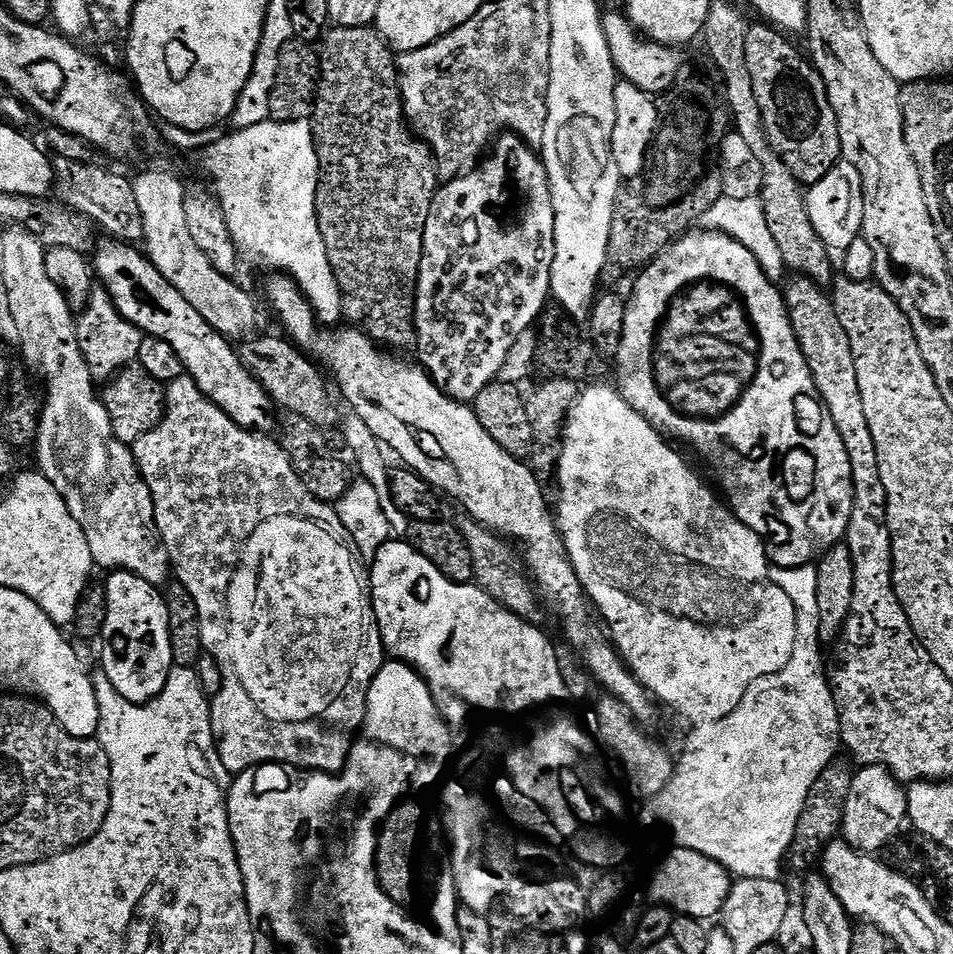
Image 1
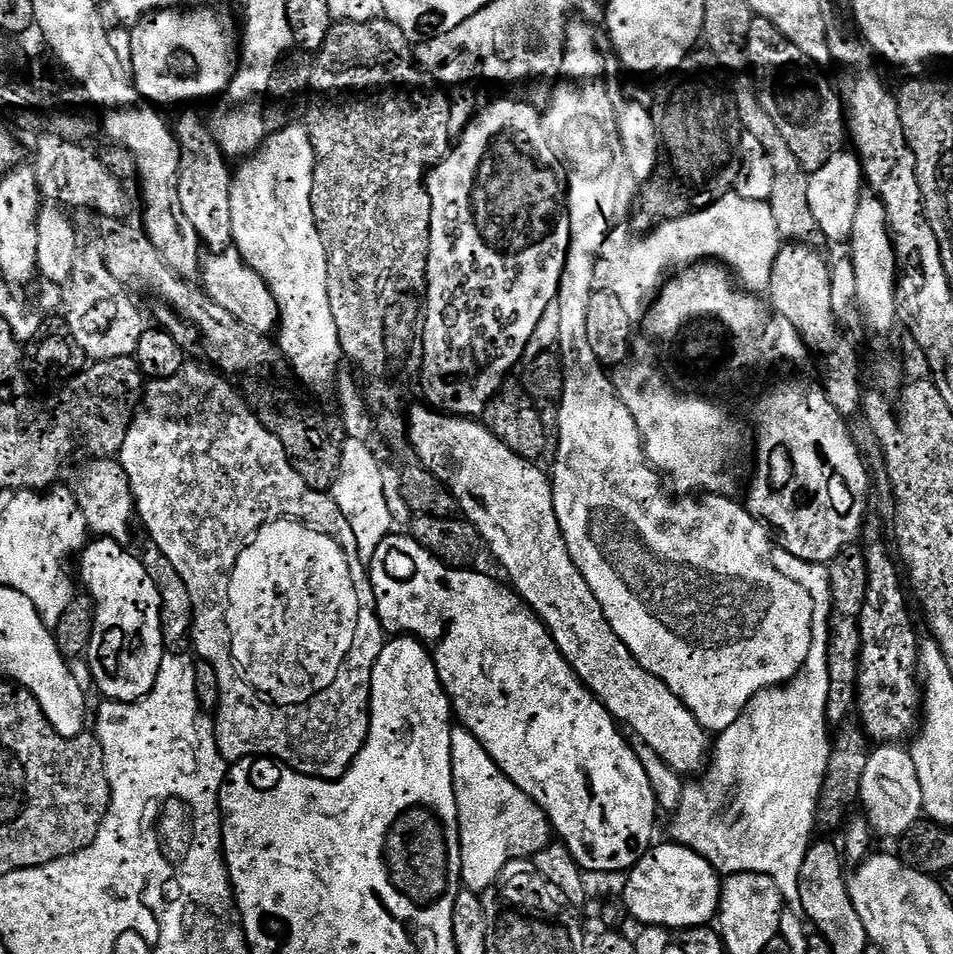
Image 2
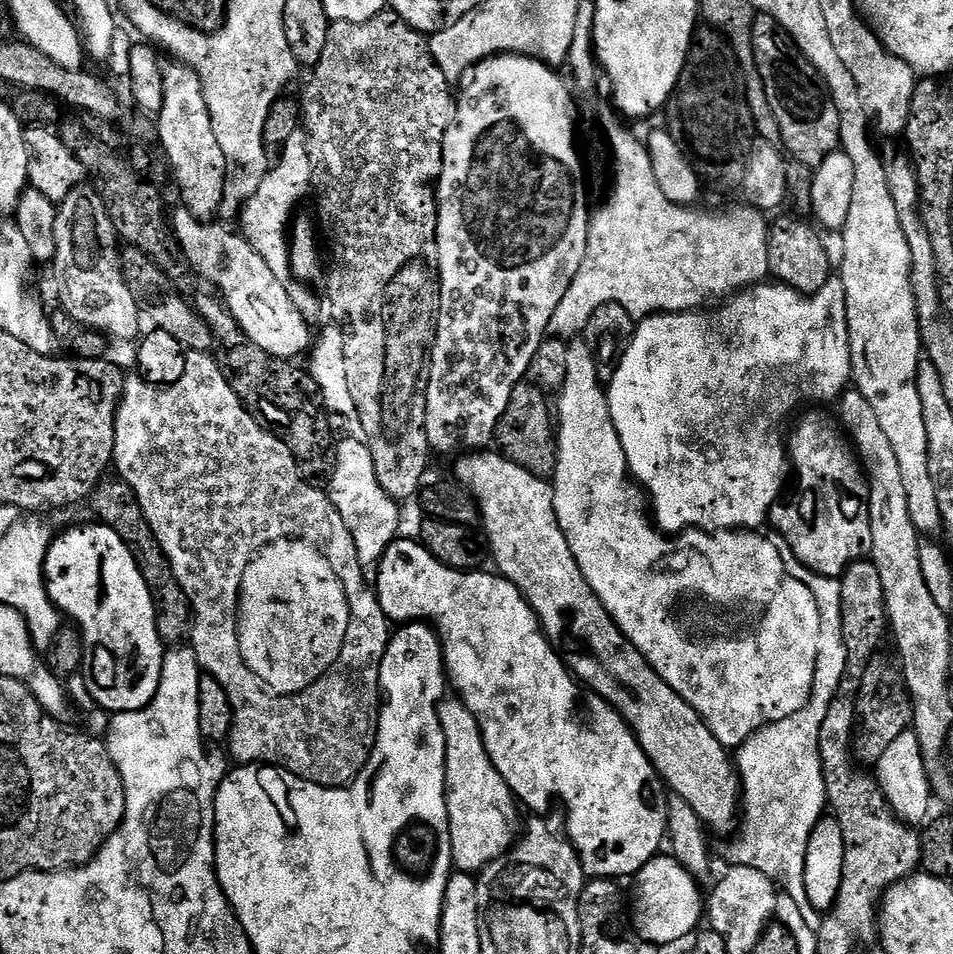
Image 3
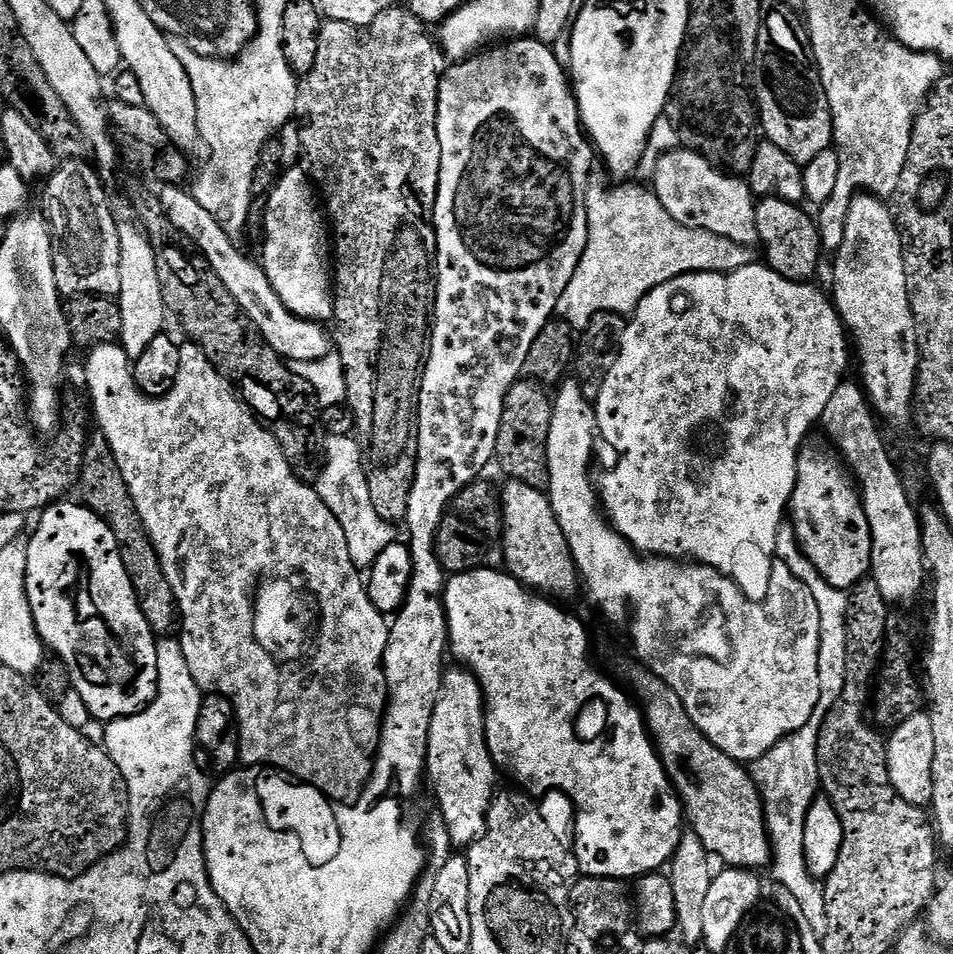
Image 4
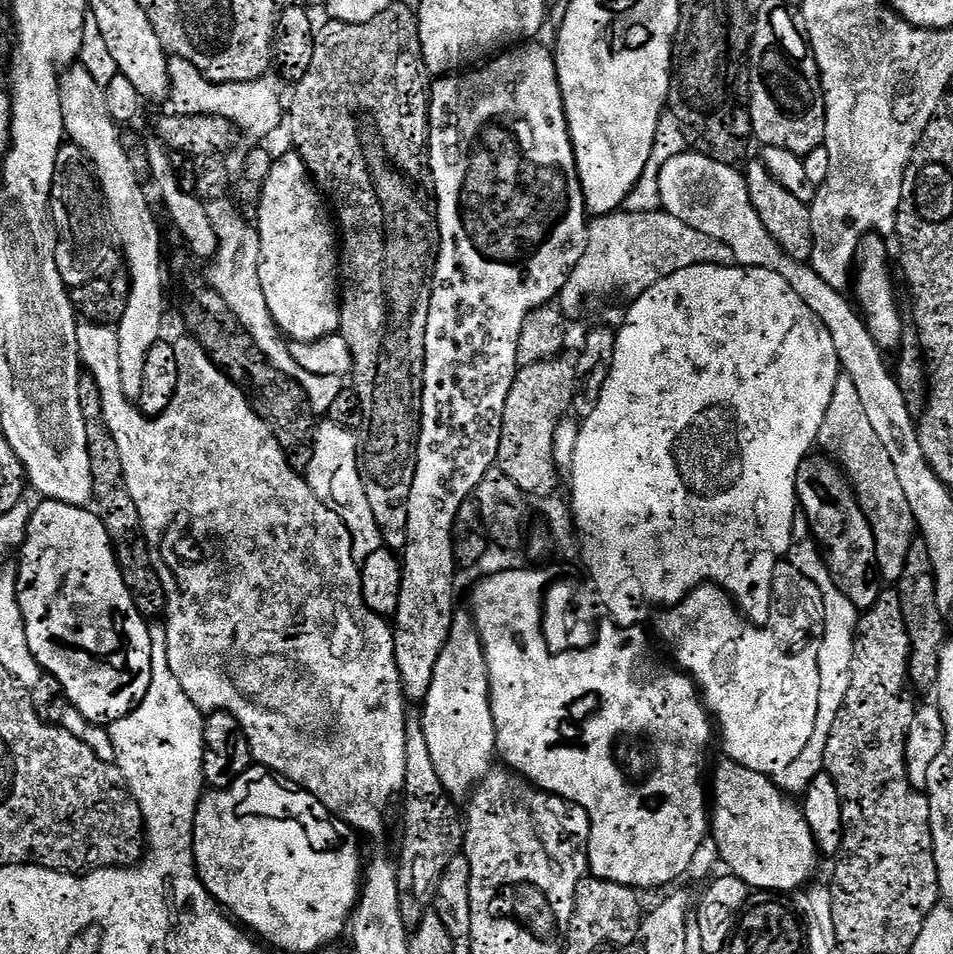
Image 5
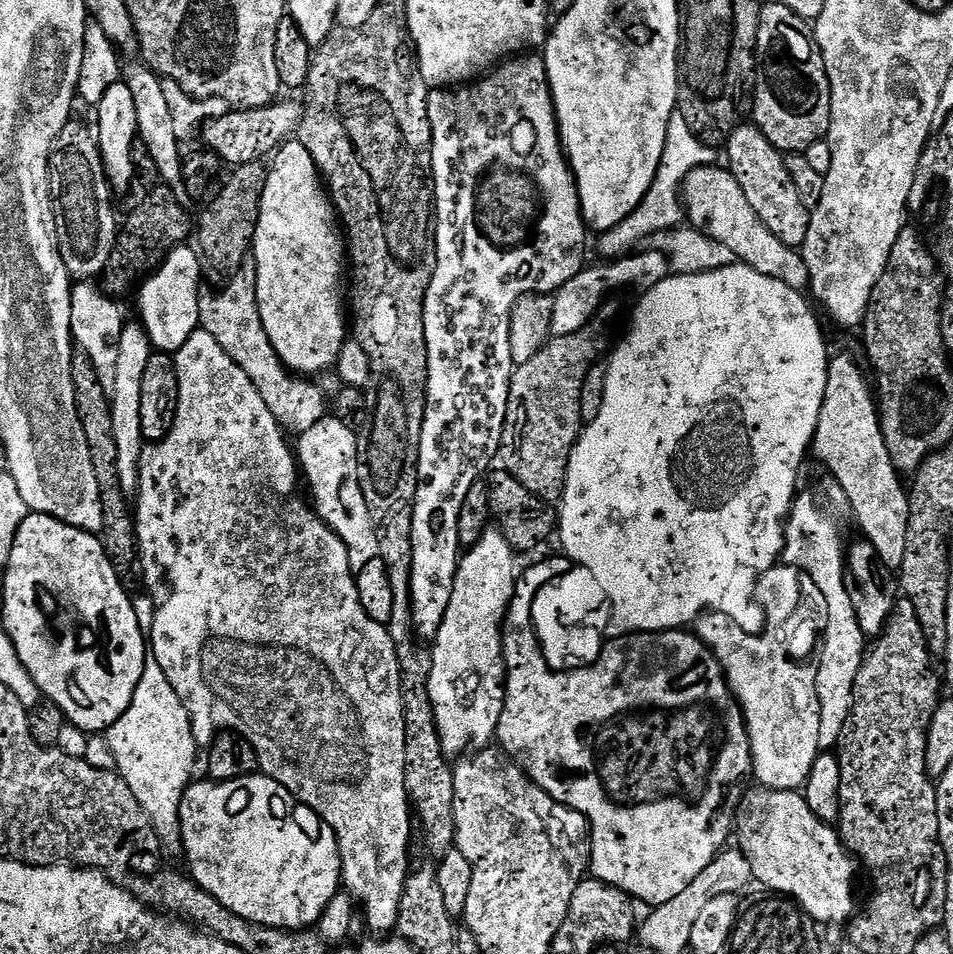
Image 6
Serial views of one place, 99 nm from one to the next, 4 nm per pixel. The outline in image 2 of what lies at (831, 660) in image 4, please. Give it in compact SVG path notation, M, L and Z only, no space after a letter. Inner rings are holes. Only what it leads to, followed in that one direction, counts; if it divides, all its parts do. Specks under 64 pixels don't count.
M781 548L773 551L772 561L782 574L786 574L786 578L798 582L802 590L810 594L810 602L814 602L810 654L806 656L806 662L797 676L779 688L767 688L758 693L748 704L748 709L740 715L738 722L734 722L734 726L715 737L710 763L699 777L700 784L685 783L682 802L678 810L671 813L671 839L677 844L692 848L702 858L706 858L717 873L753 872L774 878L784 895L787 911L800 912L800 871L814 840L812 832L814 833L816 828L820 781L828 770L834 743L828 718L828 633L832 618L832 583L825 565L811 564L802 558L794 558L794 554Z

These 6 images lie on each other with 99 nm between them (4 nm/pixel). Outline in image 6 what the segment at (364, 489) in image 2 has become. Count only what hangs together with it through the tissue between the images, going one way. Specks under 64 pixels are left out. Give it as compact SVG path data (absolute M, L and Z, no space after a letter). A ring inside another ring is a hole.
M325 418L316 422L310 430L299 433L298 464L303 479L305 476L312 487L311 499L316 511L332 527L334 534L342 538L352 571L358 573L362 566L366 566L366 562L378 559L380 551L378 534L374 534L374 522L370 522L370 510L358 482L358 436L348 427L343 420Z

